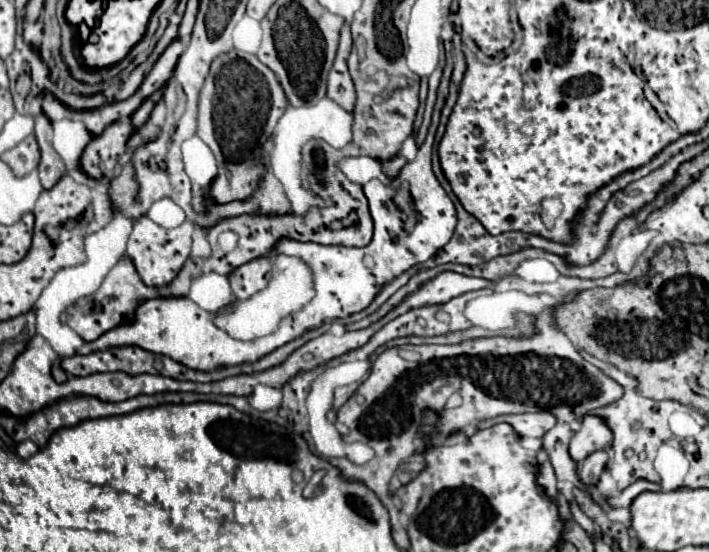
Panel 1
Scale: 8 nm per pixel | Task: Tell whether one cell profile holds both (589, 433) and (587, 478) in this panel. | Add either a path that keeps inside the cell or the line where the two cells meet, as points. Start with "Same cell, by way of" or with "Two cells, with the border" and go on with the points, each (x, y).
Two cells, with the border (577, 463), (582, 462), (582, 460), (586, 459), (587, 455), (592, 454), (592, 452), (608, 450)

